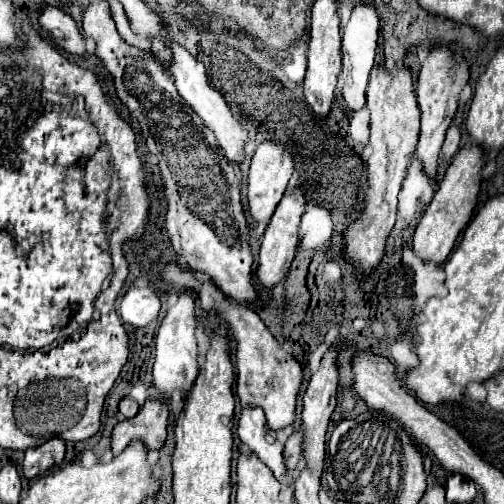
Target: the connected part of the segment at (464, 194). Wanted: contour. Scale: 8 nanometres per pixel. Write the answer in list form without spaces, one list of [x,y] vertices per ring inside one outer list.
[[[468,144],[464,146],[452,160],[450,168],[446,170],[444,180],[440,182],[432,202],[426,208],[424,218],[420,220],[420,224],[414,230],[414,238],[412,238],[412,250],[414,256],[424,260],[424,262],[432,262],[432,264],[444,264],[448,254],[452,252],[458,234],[466,228],[466,224],[472,218],[474,206],[476,206],[476,198],[480,192],[480,170],[484,166],[484,152],[480,150],[480,146],[476,144]]]

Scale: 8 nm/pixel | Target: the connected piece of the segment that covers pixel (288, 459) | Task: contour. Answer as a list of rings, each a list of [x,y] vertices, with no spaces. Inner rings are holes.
[[[294,432],[284,444],[284,462],[286,470],[292,474],[302,458],[302,432]]]

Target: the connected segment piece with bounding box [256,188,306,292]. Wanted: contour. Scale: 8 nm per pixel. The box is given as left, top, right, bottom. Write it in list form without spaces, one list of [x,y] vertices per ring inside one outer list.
[[[296,188],[290,196],[284,196],[282,202],[278,204],[264,236],[262,236],[262,246],[260,246],[260,256],[258,256],[258,270],[256,270],[256,276],[258,276],[258,282],[264,286],[264,290],[272,292],[276,288],[278,282],[282,282],[288,274],[288,268],[296,256],[296,246],[298,246],[298,236],[296,236],[296,230],[298,230],[298,222],[300,222],[300,216],[304,212],[304,192],[302,188]]]

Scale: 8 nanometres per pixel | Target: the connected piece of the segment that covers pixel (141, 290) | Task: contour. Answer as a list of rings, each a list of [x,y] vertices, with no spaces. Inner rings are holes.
[[[132,284],[120,302],[120,318],[134,326],[146,326],[158,318],[160,312],[160,298],[150,286],[136,286]]]

